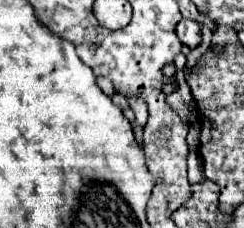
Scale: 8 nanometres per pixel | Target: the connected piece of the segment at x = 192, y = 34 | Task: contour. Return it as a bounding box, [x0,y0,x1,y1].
[176,19,202,47]

